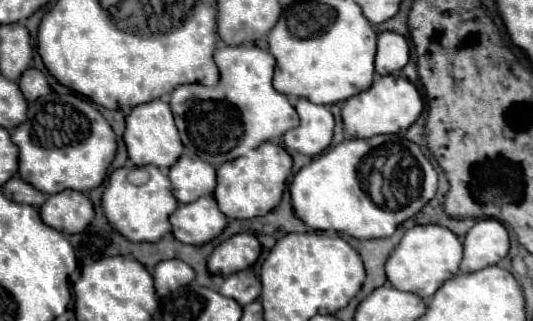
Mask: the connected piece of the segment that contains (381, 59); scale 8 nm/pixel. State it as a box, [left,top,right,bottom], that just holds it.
[375,32,409,74]

